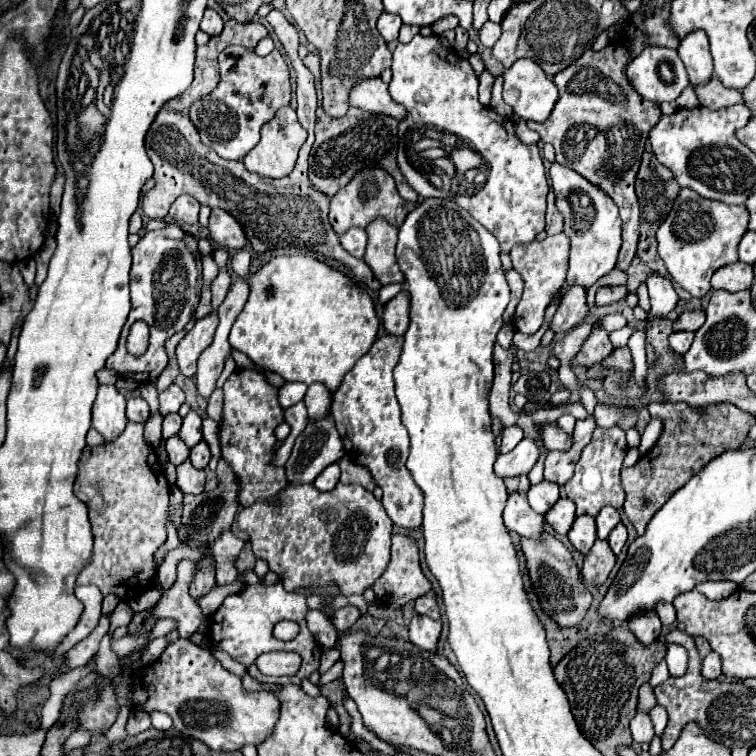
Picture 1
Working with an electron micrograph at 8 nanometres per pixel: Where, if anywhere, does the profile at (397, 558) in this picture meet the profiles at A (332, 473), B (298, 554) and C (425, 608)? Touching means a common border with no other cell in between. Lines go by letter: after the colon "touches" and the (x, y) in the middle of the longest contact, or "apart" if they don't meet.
A: apart
B: touches (388, 562)
C: touches (422, 595)

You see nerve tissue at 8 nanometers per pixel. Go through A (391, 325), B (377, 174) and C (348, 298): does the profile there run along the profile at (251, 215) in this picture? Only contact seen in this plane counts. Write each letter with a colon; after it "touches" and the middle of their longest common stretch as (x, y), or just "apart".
A: apart
B: touches (329, 218)
C: touches (295, 252)

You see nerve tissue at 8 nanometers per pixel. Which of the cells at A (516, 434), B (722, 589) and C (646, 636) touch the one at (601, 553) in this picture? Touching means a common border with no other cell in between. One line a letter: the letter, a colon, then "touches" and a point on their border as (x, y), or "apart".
A: apart
B: apart
C: apart

